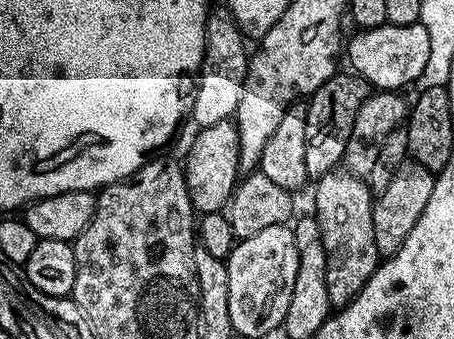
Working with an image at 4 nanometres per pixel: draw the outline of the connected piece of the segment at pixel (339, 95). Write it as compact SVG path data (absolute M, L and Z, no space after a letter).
M338 73L314 91L307 103L307 173L309 179L322 179L328 171L334 170L345 158L345 146L355 125L355 113L371 94L364 79L352 73Z

